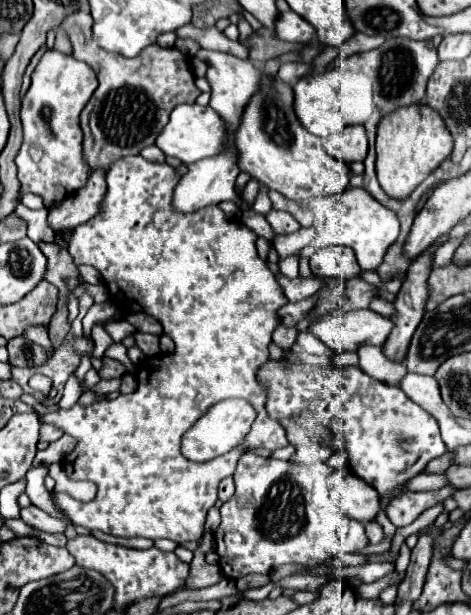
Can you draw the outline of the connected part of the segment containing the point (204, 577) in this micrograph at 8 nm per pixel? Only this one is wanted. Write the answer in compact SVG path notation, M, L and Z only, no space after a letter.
M206 532L204 538L200 540L200 548L194 552L194 560L190 562L190 576L186 588L204 588L222 580L222 572L218 570L218 566L216 564L210 566L204 562L204 556L210 550L212 550L212 534Z

